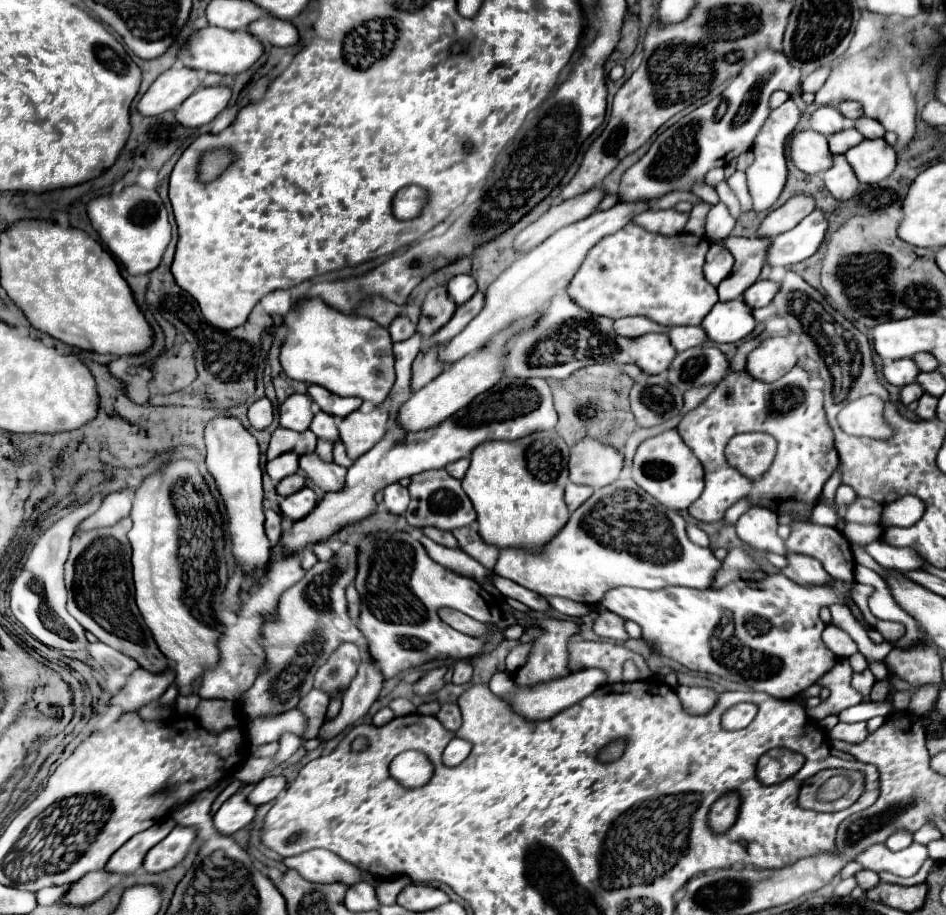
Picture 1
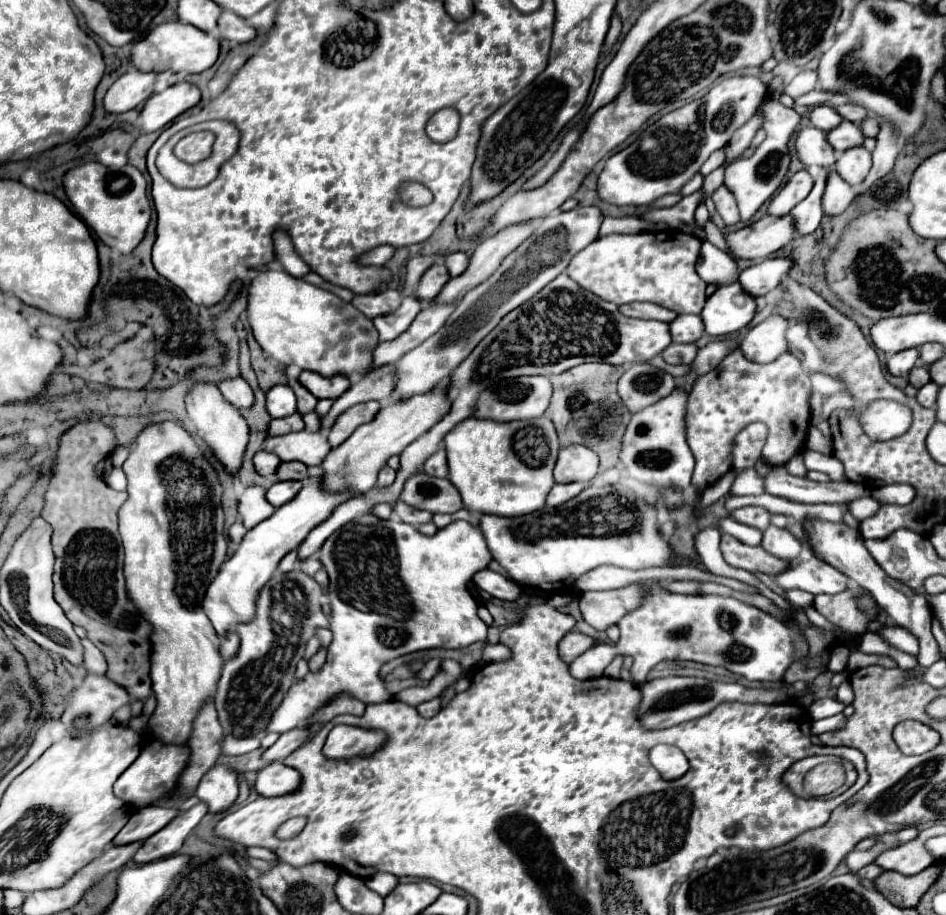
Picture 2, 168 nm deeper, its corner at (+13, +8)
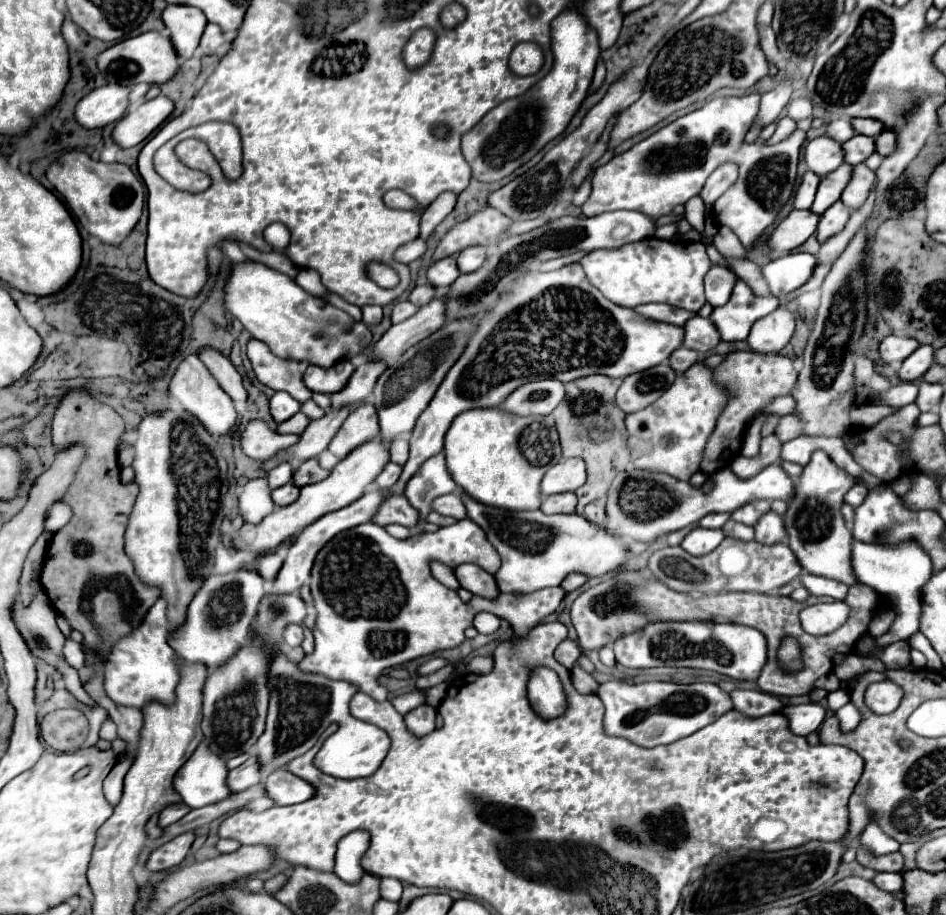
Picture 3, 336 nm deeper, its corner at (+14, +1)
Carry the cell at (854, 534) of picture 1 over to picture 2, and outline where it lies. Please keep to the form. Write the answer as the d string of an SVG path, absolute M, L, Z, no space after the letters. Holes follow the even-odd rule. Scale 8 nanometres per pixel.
M872 496L858 498L858 500L854 500L854 502L850 504L850 512L854 514L854 518L856 518L858 522L874 516L874 514L878 512L878 508L880 508L880 502L878 502L876 498L872 498Z

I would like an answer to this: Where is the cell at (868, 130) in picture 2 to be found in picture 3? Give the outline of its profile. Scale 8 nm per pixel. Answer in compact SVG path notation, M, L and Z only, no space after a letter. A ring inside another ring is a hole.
M883 129L877 137L875 137L875 147L879 155L889 155L895 149L895 133L889 133L889 129Z

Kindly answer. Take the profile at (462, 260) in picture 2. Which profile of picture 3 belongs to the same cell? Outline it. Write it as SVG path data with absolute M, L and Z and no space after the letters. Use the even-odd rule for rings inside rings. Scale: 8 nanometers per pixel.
M485 247L463 249L457 255L457 267L459 267L461 273L473 273L473 271L477 271L485 263L485 257L487 257L487 249Z

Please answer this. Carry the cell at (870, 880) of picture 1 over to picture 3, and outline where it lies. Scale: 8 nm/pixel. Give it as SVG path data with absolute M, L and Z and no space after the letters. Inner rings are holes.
M877 873L873 877L873 883L883 891L893 893L893 891L901 891L903 877L901 877L901 873Z

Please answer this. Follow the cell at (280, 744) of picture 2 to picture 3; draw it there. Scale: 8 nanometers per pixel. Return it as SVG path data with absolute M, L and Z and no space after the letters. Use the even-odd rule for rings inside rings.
M249 757L243 765L229 771L229 789L233 789L233 793L245 791L245 789L257 785L261 781L261 777L263 777L261 763L257 761L257 757Z

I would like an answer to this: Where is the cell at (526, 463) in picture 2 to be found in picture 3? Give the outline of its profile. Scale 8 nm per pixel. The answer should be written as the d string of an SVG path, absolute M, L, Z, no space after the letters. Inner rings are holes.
M471 409L463 417L455 417L451 429L445 435L445 457L447 469L459 491L467 493L471 499L499 507L507 511L533 511L541 505L541 479L555 463L561 461L561 447L551 415L547 417L517 417L501 413L499 409Z

